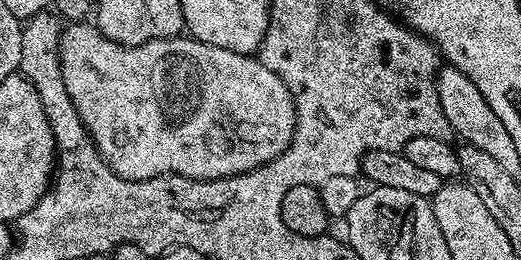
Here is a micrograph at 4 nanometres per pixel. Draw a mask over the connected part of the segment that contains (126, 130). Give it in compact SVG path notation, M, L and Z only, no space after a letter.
M93 23L66 24L61 30L61 42L57 54L61 60L63 87L67 89L67 95L71 97L71 103L75 105L75 111L83 123L85 132L92 139L97 153L111 167L111 171L115 171L119 177L128 181L162 177L168 173L196 181L218 181L231 175L250 173L252 169L258 169L260 165L266 165L268 161L278 157L289 146L293 138L297 114L297 109L293 106L293 96L289 94L289 88L283 83L283 79L279 79L275 70L268 69L256 56L227 51L223 47L211 47L188 35L151 39L147 43L132 47L120 45L119 42L104 37Z

